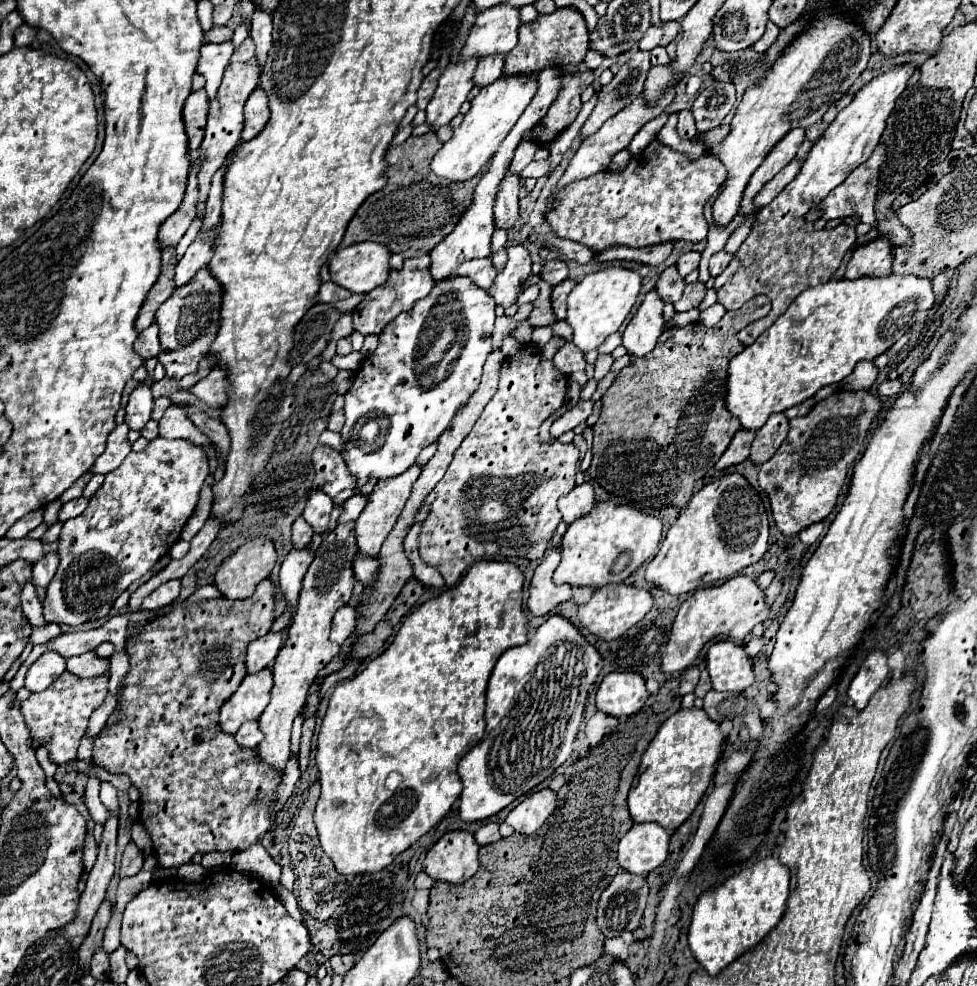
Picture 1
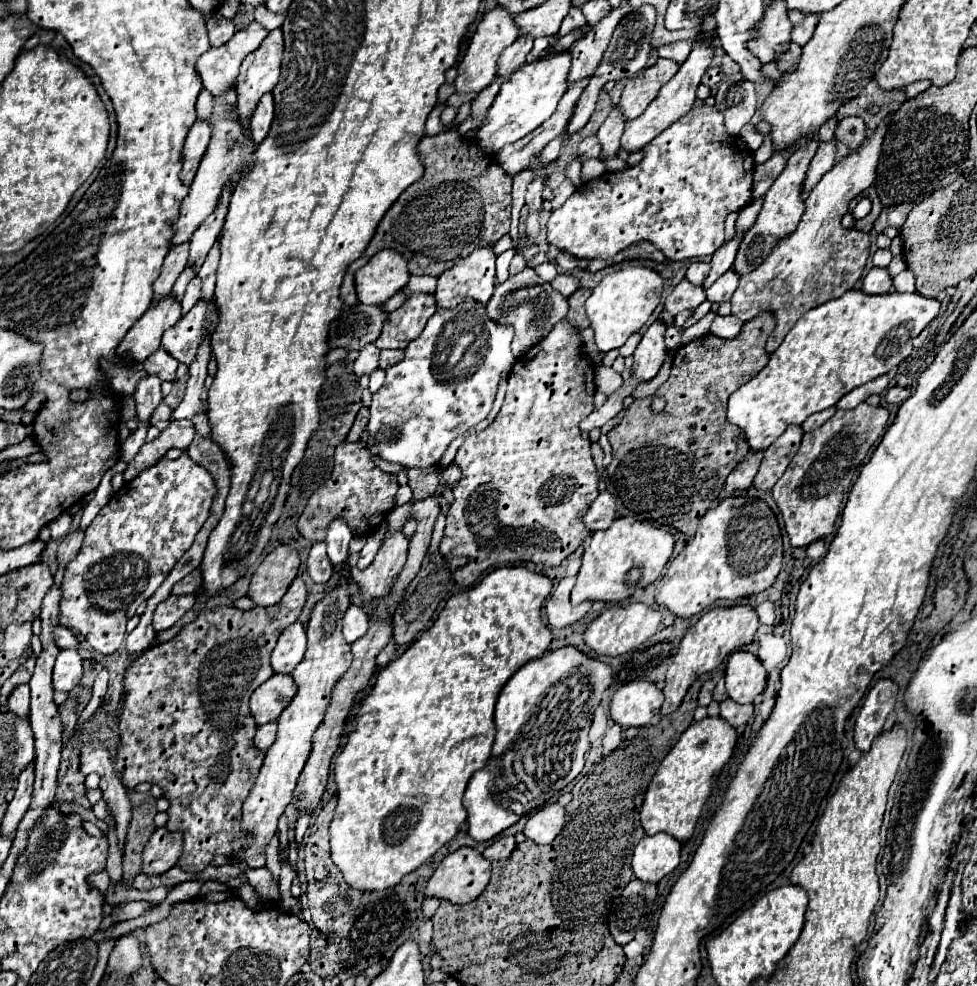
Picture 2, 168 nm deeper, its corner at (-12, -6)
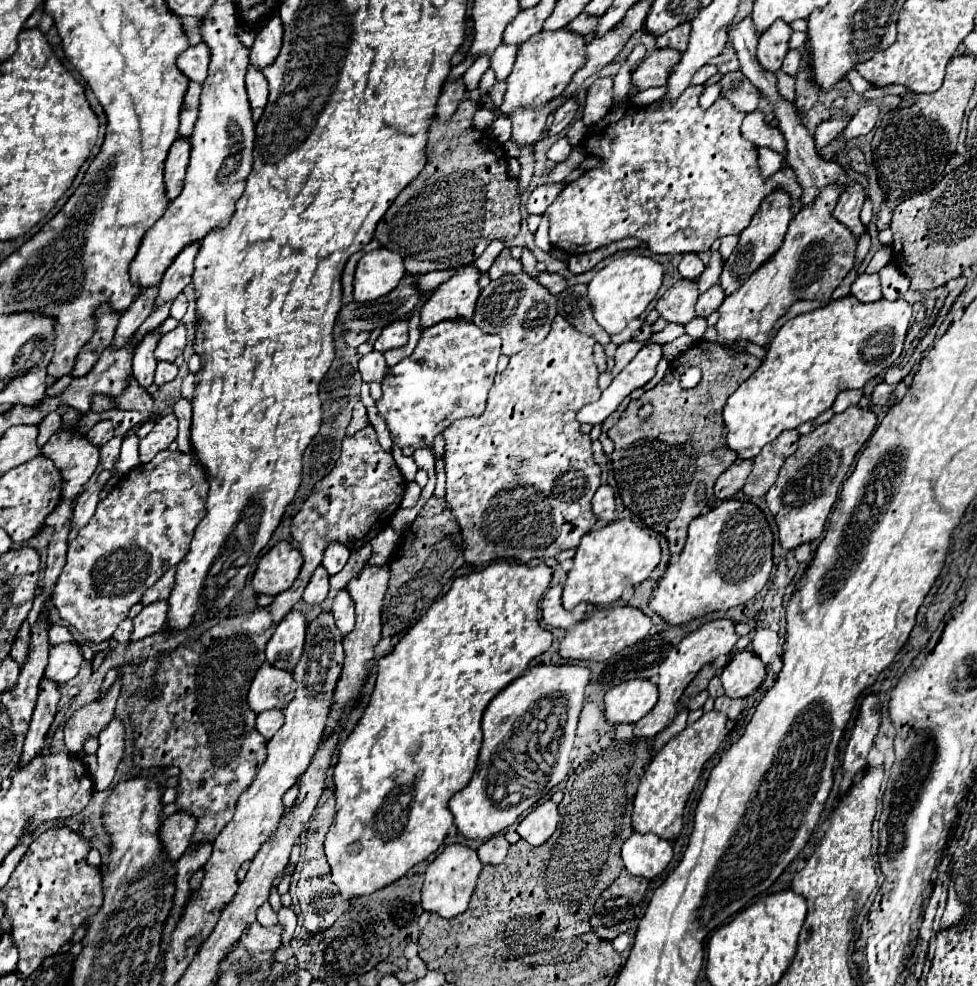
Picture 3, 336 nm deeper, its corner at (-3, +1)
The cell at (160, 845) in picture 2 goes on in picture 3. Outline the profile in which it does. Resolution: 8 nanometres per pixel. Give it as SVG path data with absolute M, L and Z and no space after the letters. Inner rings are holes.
M177 812L163 822L159 836L165 844L165 852L173 860L179 860L183 856L183 852L189 848L195 826L197 826L197 818L187 812Z

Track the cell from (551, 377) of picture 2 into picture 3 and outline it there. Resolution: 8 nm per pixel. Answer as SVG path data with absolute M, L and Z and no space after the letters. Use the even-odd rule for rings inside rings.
M557 316L553 326L551 326L551 332L547 334L547 338L541 344L529 346L529 348L521 350L519 354L511 356L509 366L501 374L495 376L495 382L489 390L489 400L487 400L485 412L477 418L461 418L461 420L457 420L457 422L453 422L451 426L445 428L445 432L443 432L443 436L445 436L445 470L447 470L445 500L453 508L453 516L457 518L457 522L461 526L463 548L465 548L463 554L465 554L467 564L481 566L481 564L487 564L487 562L493 562L493 560L503 560L503 558L517 558L521 562L529 562L533 558L541 558L541 560L555 558L565 548L577 548L579 540L595 526L597 518L591 512L591 498L601 484L601 468L593 460L593 450L591 450L593 440L589 438L589 434L581 432L581 424L575 418L579 408L583 408L585 404L595 402L601 396L601 390L597 388L599 370L597 370L595 360L593 360L595 342L597 342L595 338L577 332L567 320Z

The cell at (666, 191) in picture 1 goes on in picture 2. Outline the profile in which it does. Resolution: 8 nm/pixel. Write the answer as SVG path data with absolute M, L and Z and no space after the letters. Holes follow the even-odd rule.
M698 99L688 115L672 123L646 145L644 159L638 165L622 173L604 173L598 179L582 183L548 219L548 243L578 259L610 259L636 241L650 241L668 261L712 255L724 243L726 215L750 203L750 189L752 151L740 137L726 133L724 117L718 109L706 107Z

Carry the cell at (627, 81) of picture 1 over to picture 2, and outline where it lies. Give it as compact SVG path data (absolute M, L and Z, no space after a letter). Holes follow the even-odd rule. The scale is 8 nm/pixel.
M658 59L652 67L644 69L640 75L630 79L626 83L620 103L618 103L624 121L636 119L652 103L652 99L658 95L660 87L678 73L678 69L680 69L680 65L676 61Z

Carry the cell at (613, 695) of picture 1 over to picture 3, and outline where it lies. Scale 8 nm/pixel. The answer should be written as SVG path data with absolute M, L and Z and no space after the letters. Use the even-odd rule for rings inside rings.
M627 680L605 694L605 718L611 724L639 722L657 704L657 686L649 680Z

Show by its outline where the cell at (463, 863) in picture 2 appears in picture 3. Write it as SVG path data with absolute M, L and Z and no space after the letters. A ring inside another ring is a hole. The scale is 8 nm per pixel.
M461 844L447 846L425 872L425 884L423 884L423 892L421 892L423 910L435 912L447 920L463 914L469 906L469 900L471 900L471 894L475 890L477 876L481 872L481 868L483 868L483 864L479 862L475 850L461 846Z

